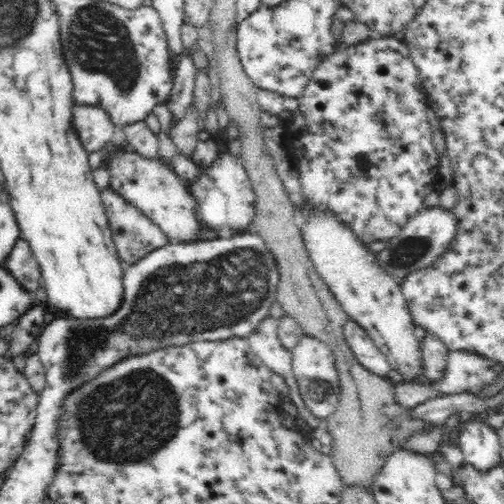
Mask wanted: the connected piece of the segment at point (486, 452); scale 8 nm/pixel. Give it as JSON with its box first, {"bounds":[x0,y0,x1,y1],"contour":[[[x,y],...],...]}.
{"bounds":[457,417,502,471],"contour":[[[470,417],[472,421],[461,421],[457,431],[459,434],[459,450],[463,453],[465,463],[476,467],[480,471],[490,470],[502,462],[500,440],[497,431],[486,424],[486,421],[476,421],[478,418]]]}

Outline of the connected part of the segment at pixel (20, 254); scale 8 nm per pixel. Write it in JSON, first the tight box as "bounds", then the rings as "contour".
{"bounds":[4,237,41,290],"contour":[[[20,237],[12,247],[4,266],[26,290],[36,290],[40,284],[41,268],[34,258],[30,245]]]}

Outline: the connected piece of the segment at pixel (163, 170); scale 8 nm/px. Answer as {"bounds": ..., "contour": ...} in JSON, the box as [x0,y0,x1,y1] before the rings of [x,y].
{"bounds":[107,149,203,242],"contour":[[[120,149],[114,151],[107,160],[107,171],[109,172],[110,186],[118,194],[122,195],[128,202],[140,209],[154,224],[158,225],[163,233],[172,242],[198,241],[197,234],[203,228],[196,218],[195,210],[197,204],[195,198],[190,194],[185,181],[174,172],[171,165],[166,165],[160,158],[146,158],[134,149]]]}

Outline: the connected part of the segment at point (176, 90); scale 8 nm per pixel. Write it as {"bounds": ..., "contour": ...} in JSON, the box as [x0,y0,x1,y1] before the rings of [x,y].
{"bounds":[166,55,195,124],"contour":[[[179,55],[177,69],[173,74],[173,87],[166,100],[166,106],[172,112],[173,124],[186,116],[193,102],[195,76],[194,60],[188,55]]]}

